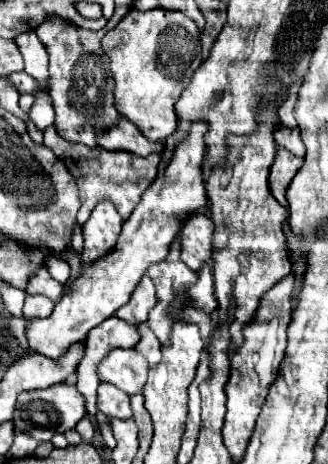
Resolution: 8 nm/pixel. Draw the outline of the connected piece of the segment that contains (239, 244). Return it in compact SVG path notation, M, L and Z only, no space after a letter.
M271 108L271 110L265 110L263 114L259 114L259 130L251 136L229 136L227 138L227 146L229 146L229 156L227 156L227 164L225 166L219 166L211 172L211 176L207 178L207 196L211 200L211 220L215 224L215 234L213 234L213 248L215 248L215 260L213 260L213 280L215 280L215 296L217 296L217 316L219 316L219 330L223 326L229 326L229 334L231 334L231 344L235 348L239 348L243 344L243 328L255 320L255 308L259 308L259 302L263 298L263 294L275 286L275 282L279 282L281 278L285 278L289 272L291 272L291 264L289 264L289 250L287 250L287 240L285 240L285 234L283 234L283 222L287 220L287 208L283 208L275 198L273 194L269 192L269 182L267 182L267 176L269 176L269 168L273 164L273 158L275 158L275 140L273 140L273 130L275 130L275 124L279 122L277 118L277 110Z

